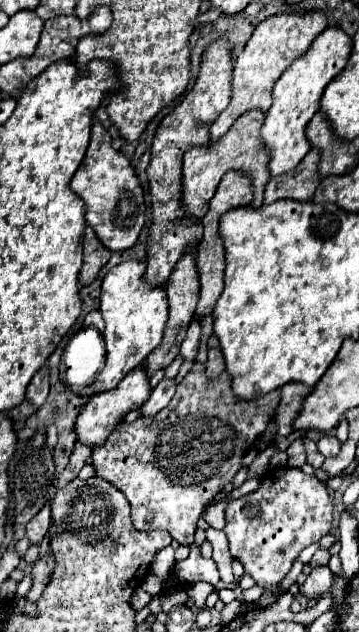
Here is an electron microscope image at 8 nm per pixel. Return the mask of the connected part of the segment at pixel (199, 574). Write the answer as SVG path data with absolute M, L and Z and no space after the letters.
M196 545L190 547L190 555L188 559L176 563L174 567L174 577L186 585L186 583L196 583L196 581L206 581L206 583L212 583L216 585L220 581L220 575L218 575L218 567L212 559L204 559L200 555L200 549Z

